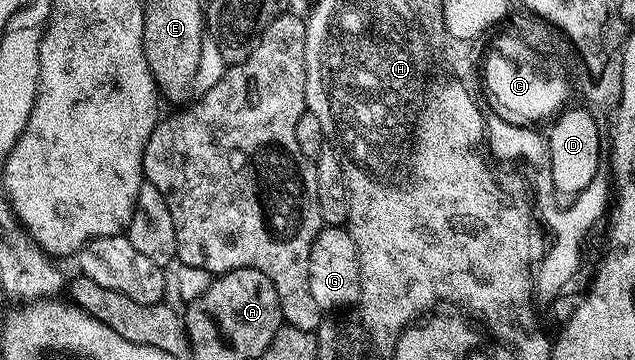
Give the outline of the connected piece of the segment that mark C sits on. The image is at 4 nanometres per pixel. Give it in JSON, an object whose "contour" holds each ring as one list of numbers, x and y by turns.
{"contour":[[497,38,488,43,484,53,487,106,511,125,536,127,544,118,552,119,566,109,567,92,571,88,570,75,564,74,555,63,543,58,517,38]]}

